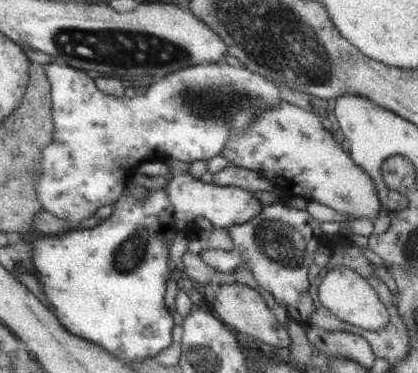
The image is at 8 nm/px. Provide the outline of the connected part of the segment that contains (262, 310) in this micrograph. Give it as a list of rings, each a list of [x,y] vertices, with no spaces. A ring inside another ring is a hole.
[[[220,284],[214,286],[214,289],[216,298],[210,299],[208,303],[212,313],[224,325],[232,325],[234,331],[246,333],[253,339],[264,341],[268,345],[285,349],[289,347],[290,338],[287,331],[276,322],[274,315],[272,315],[270,309],[264,303],[264,299],[257,291],[244,284]]]

